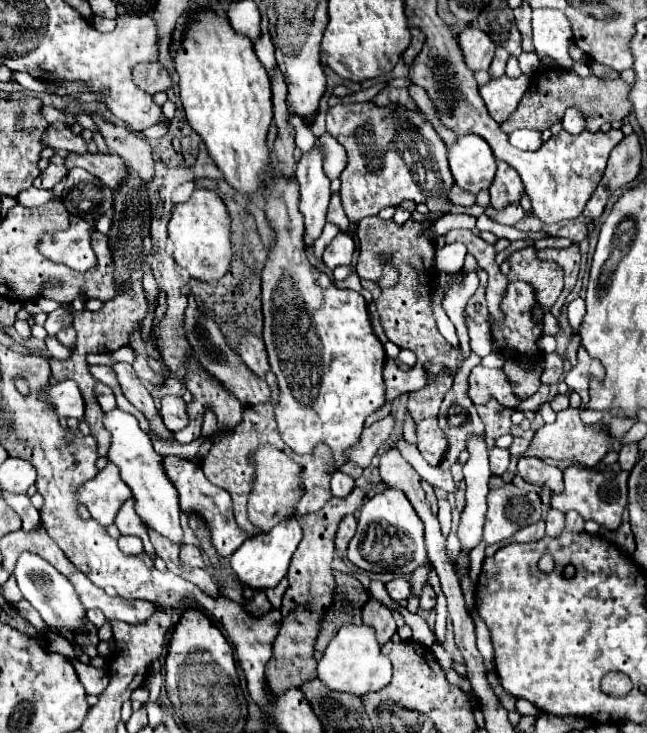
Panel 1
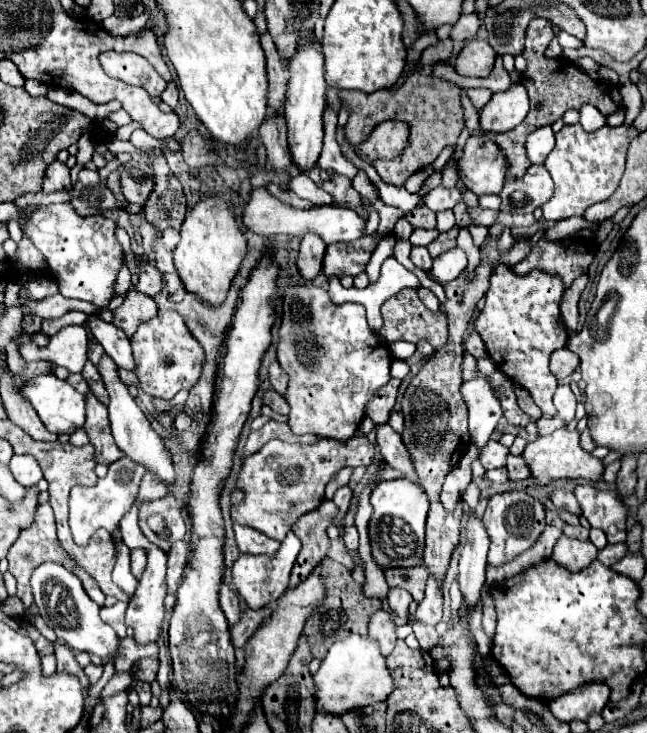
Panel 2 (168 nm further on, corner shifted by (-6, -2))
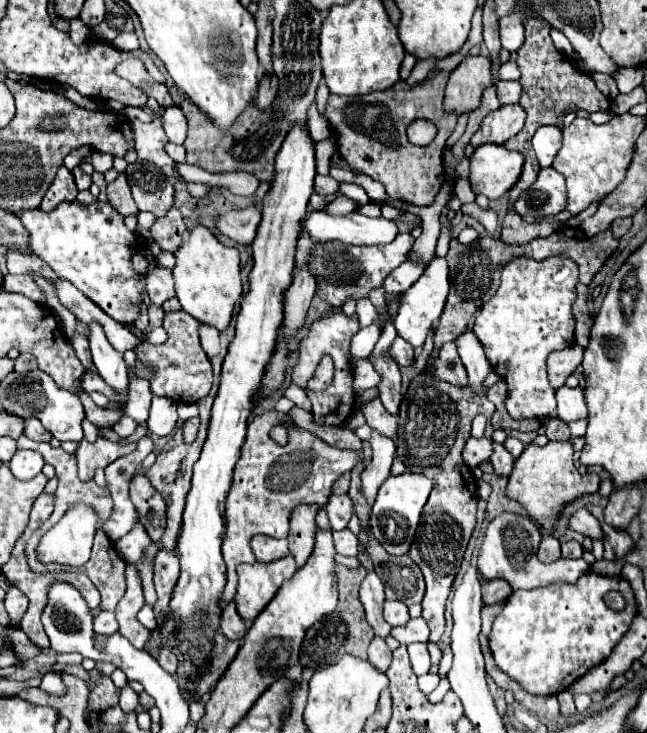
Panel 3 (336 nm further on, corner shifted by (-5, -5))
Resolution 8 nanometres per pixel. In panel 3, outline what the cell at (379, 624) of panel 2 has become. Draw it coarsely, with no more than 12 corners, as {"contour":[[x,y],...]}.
{"contour":[[375,637],[369,645],[369,659],[377,671],[385,673],[391,651],[385,639]]}

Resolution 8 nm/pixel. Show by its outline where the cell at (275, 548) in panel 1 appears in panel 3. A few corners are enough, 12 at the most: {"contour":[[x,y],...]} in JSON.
{"contour":[[293,555],[239,565],[241,619],[253,621],[297,571]]}

